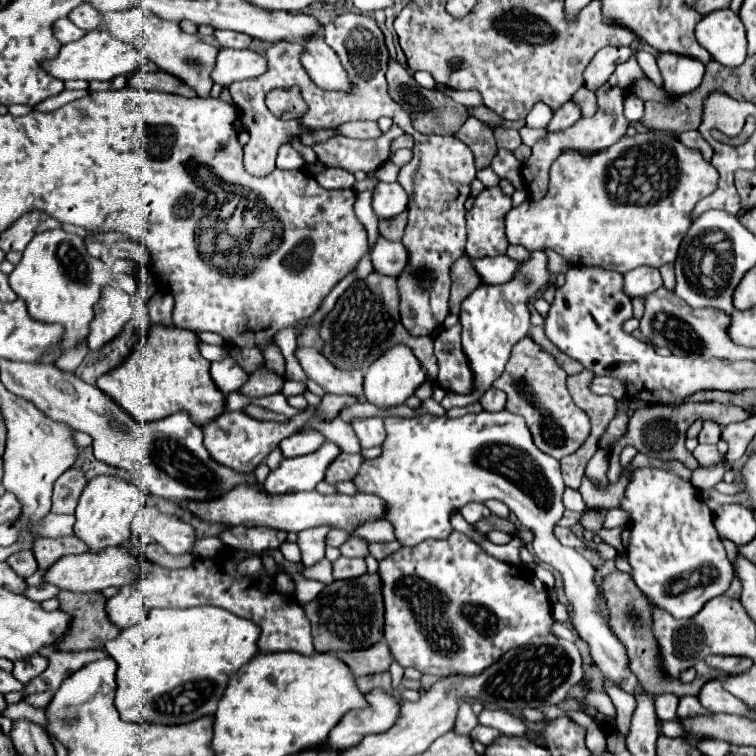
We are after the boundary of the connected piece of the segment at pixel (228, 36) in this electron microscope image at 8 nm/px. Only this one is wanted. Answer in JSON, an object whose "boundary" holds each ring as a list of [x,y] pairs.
{"boundary":[[[215,30],[215,38],[219,40],[219,44],[223,48],[249,48],[249,44],[253,42],[251,36],[241,34],[241,32],[233,32],[233,30]]]}

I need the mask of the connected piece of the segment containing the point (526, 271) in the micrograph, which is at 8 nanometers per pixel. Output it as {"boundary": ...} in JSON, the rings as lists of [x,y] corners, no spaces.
{"boundary":[[[535,250],[535,252],[531,252],[531,258],[527,262],[523,262],[523,266],[519,268],[517,276],[511,282],[499,284],[499,286],[483,284],[463,300],[461,312],[459,312],[459,322],[463,326],[461,342],[463,342],[463,352],[469,358],[469,366],[473,372],[473,392],[469,392],[469,394],[447,392],[445,398],[441,400],[441,406],[445,410],[479,402],[483,392],[493,386],[493,382],[497,380],[497,376],[501,376],[501,372],[505,368],[505,362],[509,360],[511,348],[521,338],[525,338],[531,328],[527,302],[537,294],[537,290],[545,288],[547,284],[549,284],[547,256],[539,250]]]}

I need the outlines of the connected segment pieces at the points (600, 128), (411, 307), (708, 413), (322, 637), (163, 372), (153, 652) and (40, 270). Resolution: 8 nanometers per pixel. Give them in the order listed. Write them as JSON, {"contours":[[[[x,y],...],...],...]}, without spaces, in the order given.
{"contours":[[[[631,56],[627,62],[619,64],[615,68],[615,72],[611,74],[611,78],[607,80],[607,84],[603,84],[597,90],[599,110],[591,118],[581,118],[581,120],[577,120],[573,126],[569,126],[565,130],[551,132],[547,138],[539,140],[533,146],[531,158],[527,162],[523,162],[523,168],[521,168],[521,176],[525,180],[525,184],[527,184],[531,200],[541,200],[545,196],[547,182],[549,182],[549,166],[553,164],[553,160],[557,160],[557,156],[561,156],[563,150],[577,150],[583,156],[587,156],[587,154],[591,156],[591,154],[603,152],[605,148],[613,146],[625,134],[625,130],[627,130],[627,118],[623,116],[623,98],[631,92],[631,82],[637,80],[637,78],[643,78],[643,76],[645,74],[641,72],[641,68],[637,64],[637,58]]],[[[415,132],[415,144],[419,148],[419,168],[411,174],[411,168],[403,168],[399,176],[399,184],[409,194],[409,222],[405,228],[403,244],[409,250],[409,264],[399,274],[399,292],[401,292],[401,322],[411,336],[429,336],[433,334],[449,314],[449,288],[451,264],[465,254],[465,200],[471,192],[471,182],[475,180],[475,164],[471,150],[459,142],[455,136],[427,136]]],[[[689,402],[683,404],[681,408],[659,408],[659,406],[651,406],[651,408],[639,408],[633,412],[631,420],[629,420],[629,432],[613,446],[611,456],[609,456],[609,482],[615,484],[619,480],[619,454],[621,448],[625,446],[633,446],[639,452],[653,456],[653,458],[661,458],[661,460],[679,460],[683,462],[687,468],[695,470],[699,464],[693,458],[693,454],[685,448],[685,432],[687,428],[695,422],[695,420],[713,420],[717,422],[721,428],[733,422],[741,422],[747,420],[751,414],[739,406],[731,406],[731,404],[721,404],[721,402]]],[[[363,574],[353,580],[337,580],[325,586],[317,598],[303,604],[303,610],[313,626],[313,646],[317,652],[361,650],[377,644],[383,638],[383,596],[379,574]]],[[[151,324],[147,336],[129,354],[129,360],[125,360],[121,368],[105,372],[105,376],[97,380],[97,388],[109,394],[141,424],[165,418],[183,408],[189,410],[193,422],[201,426],[223,412],[225,396],[217,390],[209,376],[211,362],[201,356],[199,342],[197,332],[193,330]]],[[[199,606],[185,610],[155,608],[143,622],[121,630],[115,640],[105,644],[107,654],[111,654],[111,658],[117,662],[115,706],[121,712],[121,718],[129,722],[183,724],[201,718],[203,714],[215,714],[217,704],[229,684],[229,676],[259,652],[259,634],[261,628],[257,628],[257,624],[217,606]]],[[[45,230],[37,234],[25,248],[21,262],[9,274],[9,286],[27,302],[27,312],[39,322],[59,322],[65,328],[65,338],[51,348],[41,362],[53,364],[63,350],[75,346],[75,342],[89,334],[89,322],[93,318],[93,304],[101,296],[101,286],[111,282],[109,268],[87,254],[83,238],[75,244],[73,236],[63,230]]]]}

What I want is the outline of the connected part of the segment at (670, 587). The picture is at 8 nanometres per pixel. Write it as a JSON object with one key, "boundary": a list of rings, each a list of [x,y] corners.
{"boundary":[[[657,468],[633,470],[621,508],[631,514],[631,542],[627,550],[629,564],[633,568],[631,576],[639,586],[639,590],[655,606],[667,610],[675,618],[693,618],[705,606],[707,600],[721,596],[729,588],[733,580],[733,566],[727,560],[725,548],[713,526],[711,510],[697,498],[697,492],[691,486],[691,482],[685,482],[667,470]]]}

